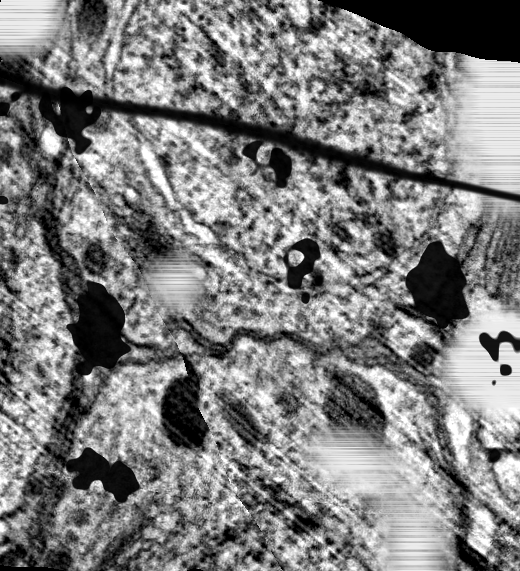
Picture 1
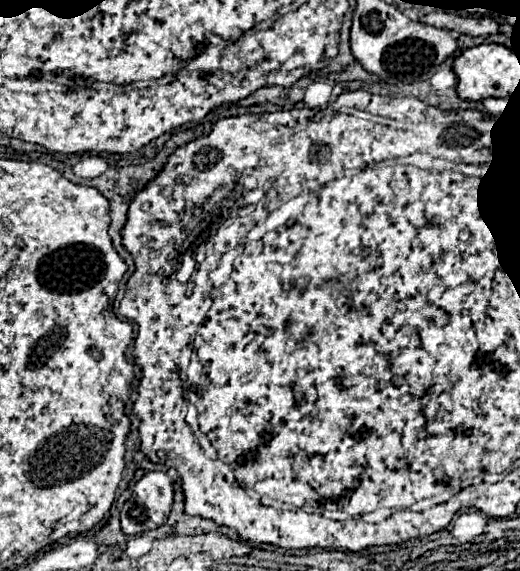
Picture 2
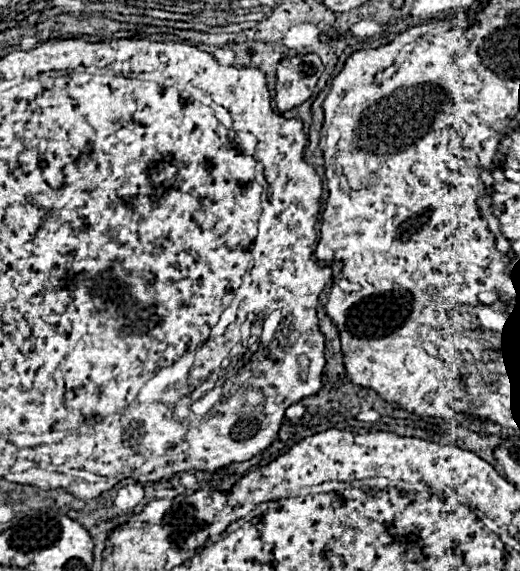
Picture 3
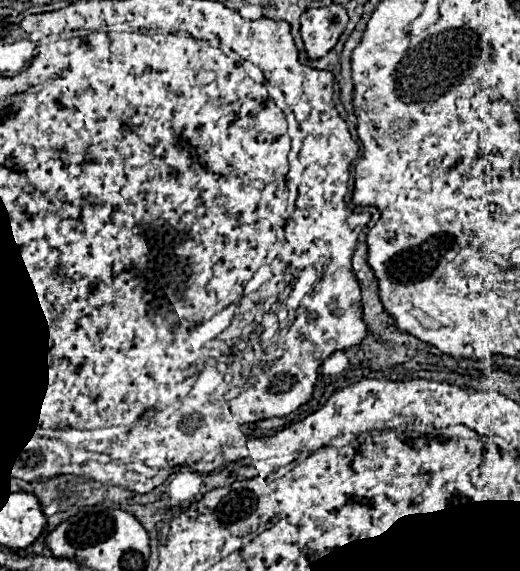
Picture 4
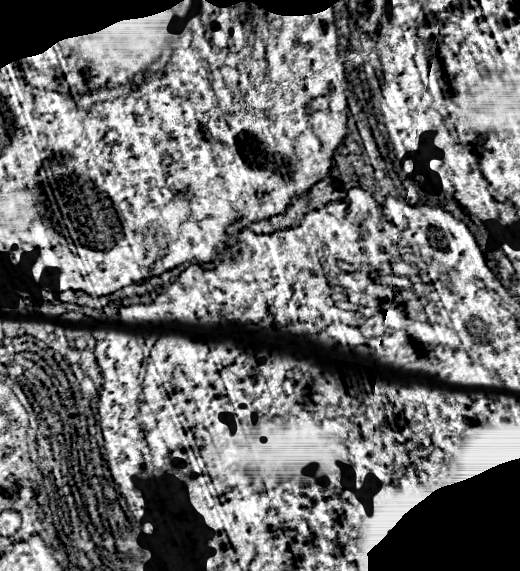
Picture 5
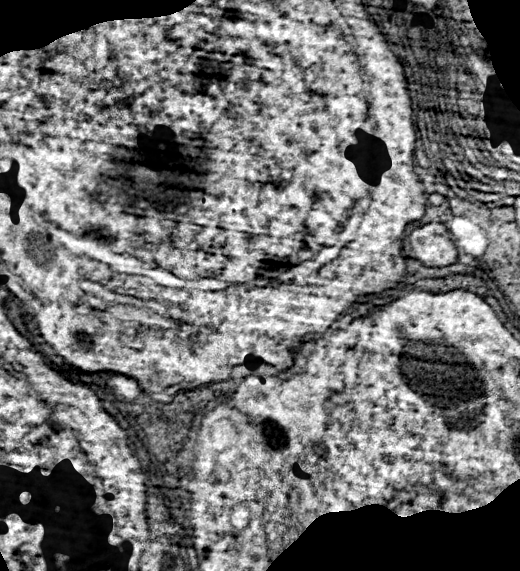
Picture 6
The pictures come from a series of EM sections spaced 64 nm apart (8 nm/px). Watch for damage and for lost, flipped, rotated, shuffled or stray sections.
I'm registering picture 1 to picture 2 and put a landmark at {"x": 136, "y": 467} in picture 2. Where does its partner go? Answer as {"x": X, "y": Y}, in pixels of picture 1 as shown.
{"x": 381, "y": 354}

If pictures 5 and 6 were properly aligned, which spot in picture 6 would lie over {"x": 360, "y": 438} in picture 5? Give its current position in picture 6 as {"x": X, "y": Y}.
{"x": 150, "y": 106}

